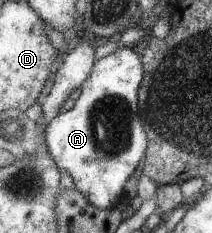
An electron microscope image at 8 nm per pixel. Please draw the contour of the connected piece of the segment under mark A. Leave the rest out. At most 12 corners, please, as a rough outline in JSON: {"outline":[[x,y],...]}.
{"outline":[[133,49],[93,60],[44,140],[97,209],[147,143]]}

